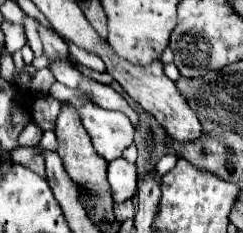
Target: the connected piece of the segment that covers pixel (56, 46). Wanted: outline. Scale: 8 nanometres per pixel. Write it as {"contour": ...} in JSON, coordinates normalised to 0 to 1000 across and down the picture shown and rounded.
{"contour":[[[160,99],[160,159],[177,176],[177,236],[136,253],[136,288],[148,300],[193,288],[210,253],[276,253],[284,245],[276,185],[259,176],[259,159],[235,133],[218,133],[218,124]]]}

